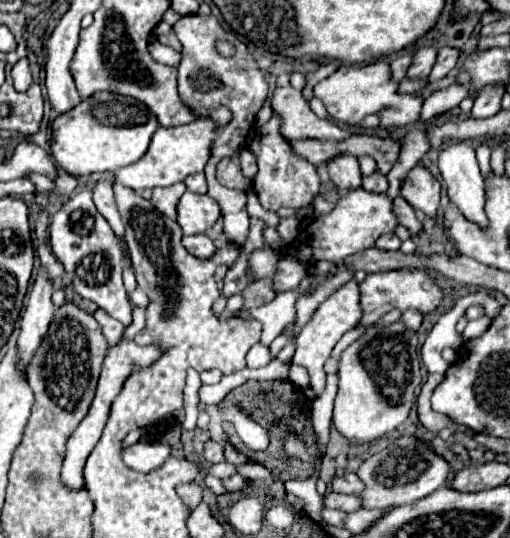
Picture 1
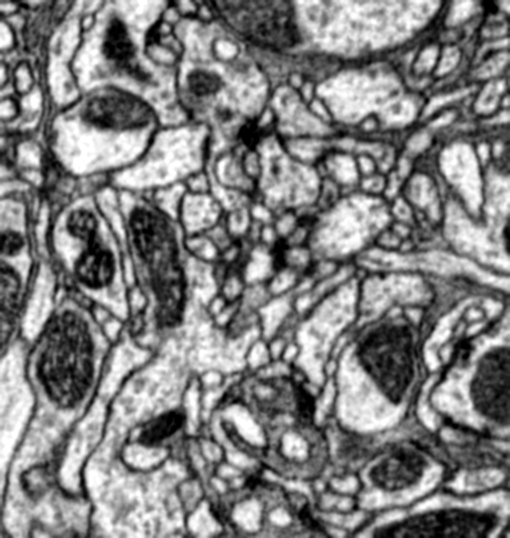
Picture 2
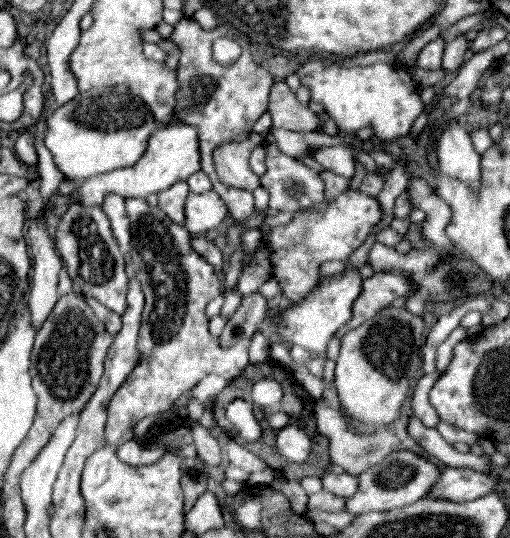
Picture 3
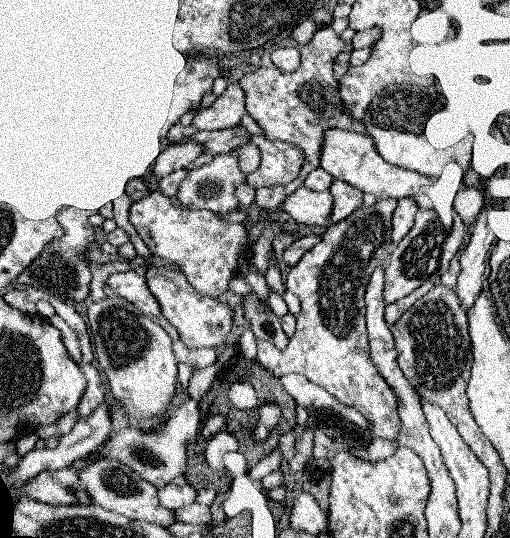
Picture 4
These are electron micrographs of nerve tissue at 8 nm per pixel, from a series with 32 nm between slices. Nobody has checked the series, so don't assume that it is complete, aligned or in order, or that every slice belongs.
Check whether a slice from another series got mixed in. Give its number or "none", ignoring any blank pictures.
none

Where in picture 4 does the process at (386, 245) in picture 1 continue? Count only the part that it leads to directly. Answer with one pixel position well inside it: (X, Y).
(117, 237)

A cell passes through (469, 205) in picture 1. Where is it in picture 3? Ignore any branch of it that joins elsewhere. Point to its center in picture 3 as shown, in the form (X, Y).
(457, 157)

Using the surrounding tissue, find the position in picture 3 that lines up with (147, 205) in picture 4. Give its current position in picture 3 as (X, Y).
(358, 202)

